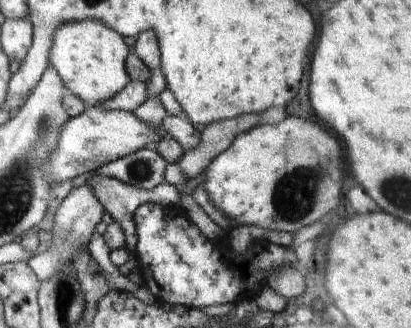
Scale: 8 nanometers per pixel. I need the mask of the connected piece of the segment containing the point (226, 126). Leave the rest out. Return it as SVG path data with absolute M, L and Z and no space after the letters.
M248 113L208 124L200 134L200 144L194 150L184 152L177 162L184 178L191 180L201 175L239 134L251 131L258 123L258 119L259 115L256 113Z

